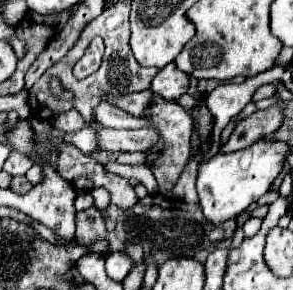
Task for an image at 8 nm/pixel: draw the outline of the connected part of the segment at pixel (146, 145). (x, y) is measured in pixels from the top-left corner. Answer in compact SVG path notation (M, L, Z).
M101 129L99 131L99 149L105 151L149 151L157 145L159 133L157 129Z

